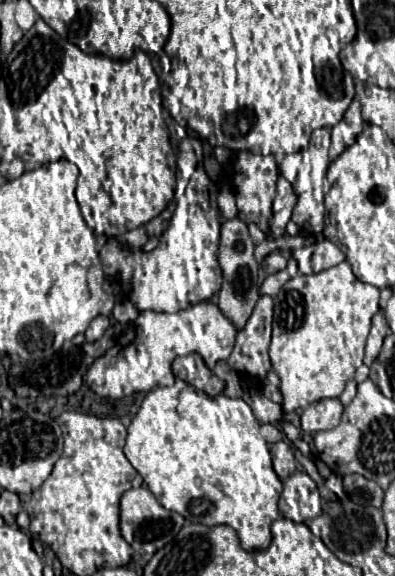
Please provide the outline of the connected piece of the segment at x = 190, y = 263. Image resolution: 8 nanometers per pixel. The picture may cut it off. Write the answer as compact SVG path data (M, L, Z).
M185 138L181 148L193 148L197 156L197 166L185 192L177 196L177 208L169 222L169 228L163 232L159 244L151 252L133 250L115 238L109 238L107 244L99 250L99 258L105 270L105 276L115 282L127 282L131 286L129 300L139 312L179 312L189 304L207 302L221 288L221 268L217 262L219 232L223 218L215 204L217 186L207 178L201 158L203 150L197 140Z

